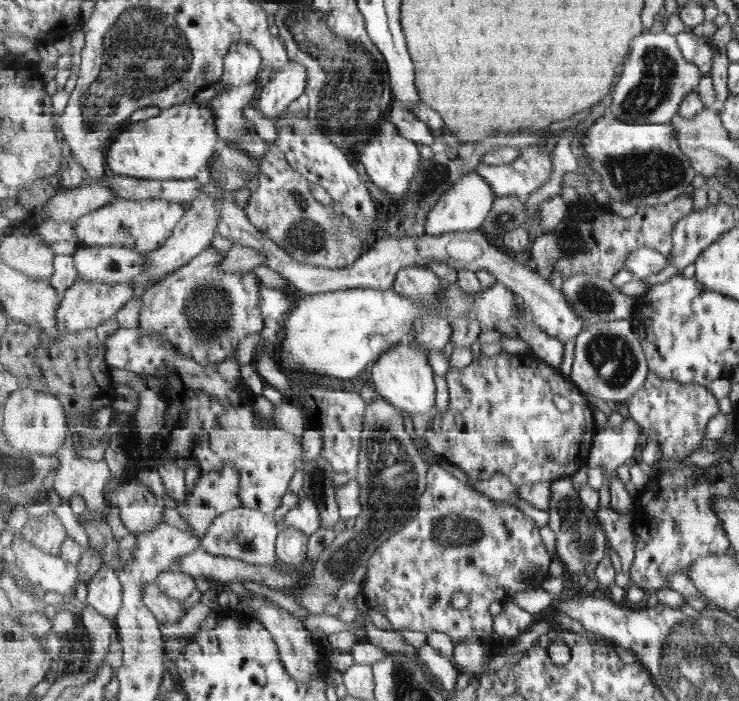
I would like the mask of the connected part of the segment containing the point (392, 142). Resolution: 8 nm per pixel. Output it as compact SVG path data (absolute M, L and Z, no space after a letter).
M390 120L383 123L381 134L369 141L361 152L361 162L370 180L382 191L388 193L391 198L402 198L408 190L412 180L420 169L422 158L419 154L419 145L399 132L397 125Z

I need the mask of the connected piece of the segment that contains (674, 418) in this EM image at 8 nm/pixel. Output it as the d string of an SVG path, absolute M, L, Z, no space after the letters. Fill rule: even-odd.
M650 370L643 389L628 401L628 412L630 418L640 426L642 434L658 442L662 451L661 458L670 458L676 464L684 464L684 460L702 446L707 424L721 412L721 408L709 387L661 379L656 372Z

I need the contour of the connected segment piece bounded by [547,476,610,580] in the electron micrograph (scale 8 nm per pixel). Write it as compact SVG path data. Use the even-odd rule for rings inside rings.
M571 476L552 481L552 499L548 526L556 536L555 548L567 566L567 573L577 574L579 570L585 570L589 580L597 579L596 570L600 560L607 556L609 547L608 537L604 533L602 523L595 512L584 500L579 498L579 492L573 488Z

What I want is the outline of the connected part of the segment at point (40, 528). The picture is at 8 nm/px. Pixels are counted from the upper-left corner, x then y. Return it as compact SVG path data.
M53 511L41 515L39 520L29 519L20 534L22 539L28 540L41 552L54 556L59 556L59 546L67 540L67 530Z

